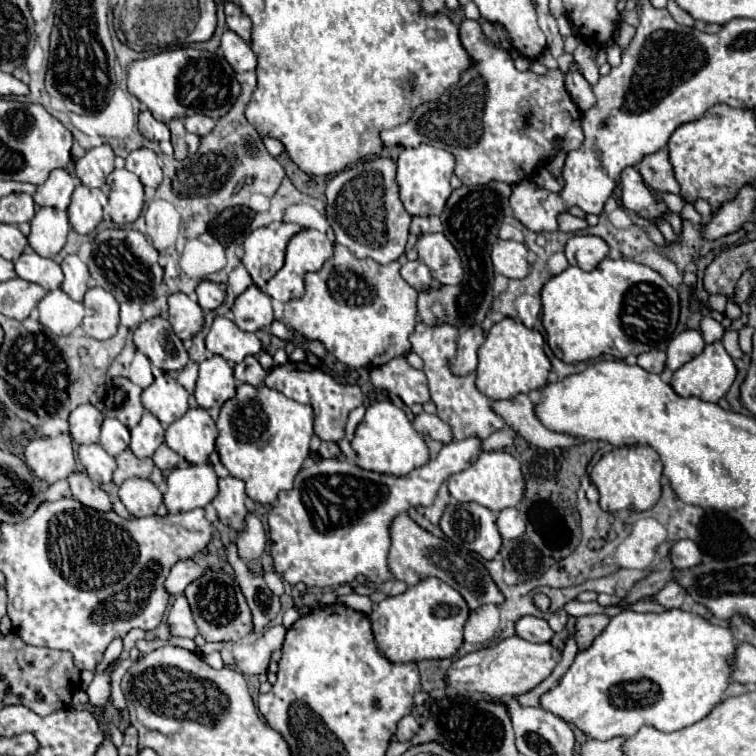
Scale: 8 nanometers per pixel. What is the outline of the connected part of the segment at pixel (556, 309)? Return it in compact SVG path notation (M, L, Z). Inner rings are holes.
M605 258L593 272L585 272L577 266L569 266L565 272L553 276L541 290L543 300L543 328L553 354L563 362L595 360L603 354L625 358L627 354L643 354L649 350L665 350L679 320L679 294L669 286L663 276L645 264L637 264L629 258L611 260Z

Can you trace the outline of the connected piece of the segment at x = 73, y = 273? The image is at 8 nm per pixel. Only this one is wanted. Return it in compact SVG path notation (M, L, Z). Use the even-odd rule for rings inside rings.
M71 254L71 256L65 256L65 260L61 262L61 270L63 270L63 276L65 276L65 280L61 284L63 292L69 298L81 302L87 288L89 288L89 280L91 280L87 264L77 254Z

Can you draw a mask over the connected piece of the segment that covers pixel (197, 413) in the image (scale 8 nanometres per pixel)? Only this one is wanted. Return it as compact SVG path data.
M195 408L169 424L165 430L167 446L191 464L205 464L215 450L217 428L207 410Z

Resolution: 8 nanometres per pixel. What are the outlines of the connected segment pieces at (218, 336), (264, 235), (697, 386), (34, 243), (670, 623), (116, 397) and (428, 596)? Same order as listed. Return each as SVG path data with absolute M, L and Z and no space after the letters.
M217 316L213 320L213 326L205 336L205 346L231 364L241 362L249 354L255 356L261 352L261 342L253 332L243 332L235 322L223 316Z
M281 222L257 228L247 236L247 240L243 242L245 256L241 262L261 290L265 288L267 280L281 270L287 242L301 230L303 226L299 224Z
M717 340L707 344L699 356L673 372L671 388L683 398L701 396L705 402L717 402L733 384L735 374L737 368L731 356L725 352L723 342Z
M39 206L35 218L31 220L31 232L27 236L29 246L45 258L55 260L63 248L70 230L67 210L57 210L50 206Z
M679 608L661 614L623 610L611 618L607 628L595 642L577 654L573 666L561 678L561 684L541 696L541 706L565 722L575 724L585 736L595 740L611 740L615 736L631 738L641 726L653 726L661 732L675 732L705 718L711 708L723 702L731 682L737 642L729 628L711 624L699 614Z
M123 376L109 378L101 386L97 408L101 410L103 416L117 418L127 428L133 428L139 424L141 414L145 410L141 404L141 392L143 390L137 384L133 384L129 378Z
M425 578L399 596L381 600L369 614L379 652L393 664L453 658L463 644L463 626L469 618L467 602L439 578Z

